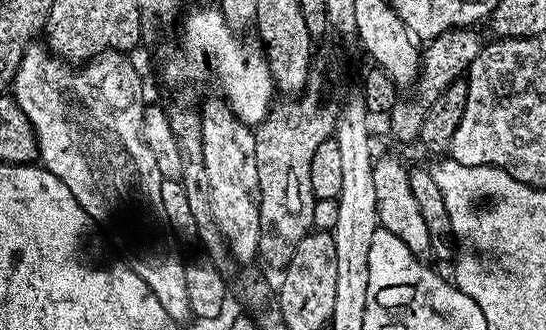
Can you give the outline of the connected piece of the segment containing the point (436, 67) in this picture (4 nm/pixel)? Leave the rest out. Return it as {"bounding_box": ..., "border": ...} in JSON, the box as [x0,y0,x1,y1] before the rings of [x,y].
{"bounding_box":[388,27,484,142],"border":[[[455,27],[433,37],[425,46],[426,49],[421,50],[418,79],[412,86],[414,94],[411,97],[403,96],[388,114],[390,129],[394,132],[396,140],[413,142],[420,131],[420,123],[424,123],[424,115],[428,115],[428,107],[432,107],[432,103],[440,99],[444,87],[459,80],[471,68],[469,65],[473,61],[475,64],[476,59],[481,58],[484,46],[482,46],[482,37],[477,33],[478,31],[474,27]]]}

